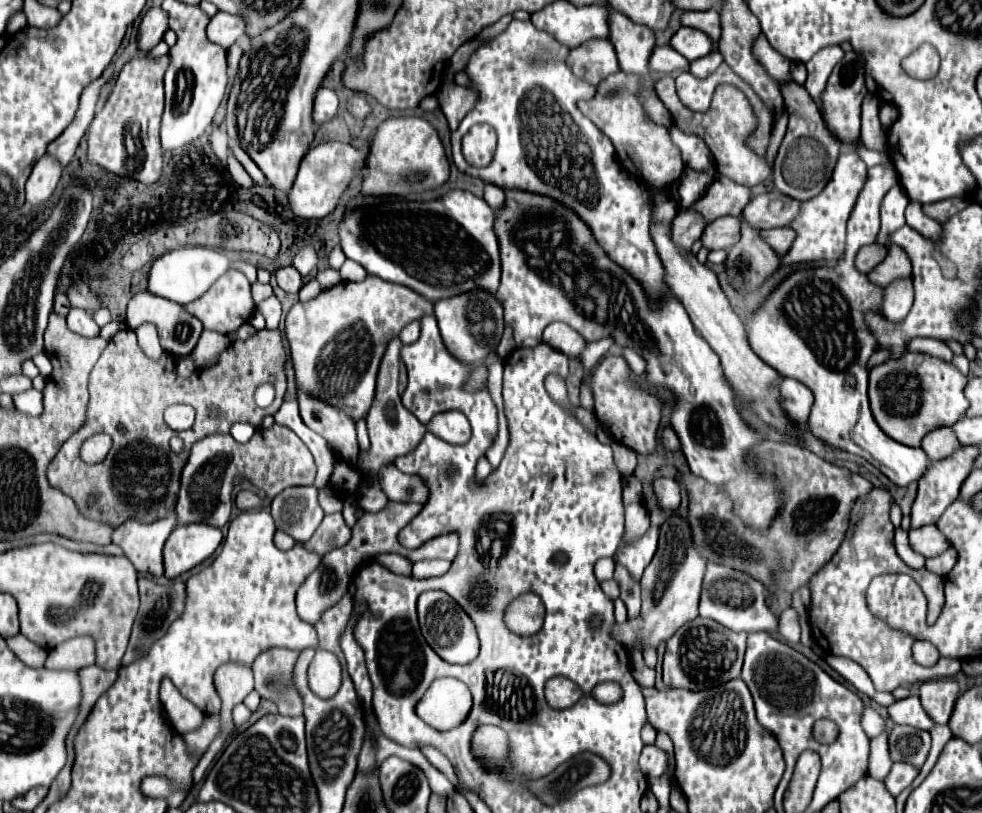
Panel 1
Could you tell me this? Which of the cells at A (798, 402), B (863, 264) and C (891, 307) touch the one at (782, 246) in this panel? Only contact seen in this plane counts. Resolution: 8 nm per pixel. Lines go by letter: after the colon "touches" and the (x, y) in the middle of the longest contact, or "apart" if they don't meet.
A: apart
B: apart
C: apart

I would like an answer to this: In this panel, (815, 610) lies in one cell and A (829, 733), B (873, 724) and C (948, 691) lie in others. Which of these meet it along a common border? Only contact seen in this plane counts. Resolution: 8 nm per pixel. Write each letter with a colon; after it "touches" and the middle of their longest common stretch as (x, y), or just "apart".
A: apart
B: apart
C: touches (935, 679)

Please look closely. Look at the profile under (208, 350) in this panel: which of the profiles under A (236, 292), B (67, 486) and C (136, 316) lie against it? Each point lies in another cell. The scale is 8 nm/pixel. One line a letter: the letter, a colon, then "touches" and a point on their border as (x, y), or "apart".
A: touches (215, 331)
B: touches (217, 361)
C: touches (197, 342)

